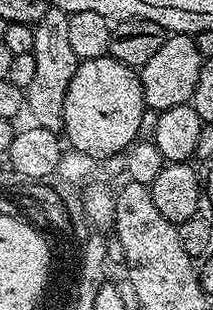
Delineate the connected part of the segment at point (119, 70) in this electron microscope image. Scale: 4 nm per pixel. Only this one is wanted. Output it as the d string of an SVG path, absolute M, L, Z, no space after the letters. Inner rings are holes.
M110 56L78 61L75 76L71 76L71 84L67 88L67 100L63 104L63 134L72 149L100 160L107 160L112 154L120 155L138 141L140 134L137 133L141 130L145 114L147 107L143 100L141 79L134 67Z

